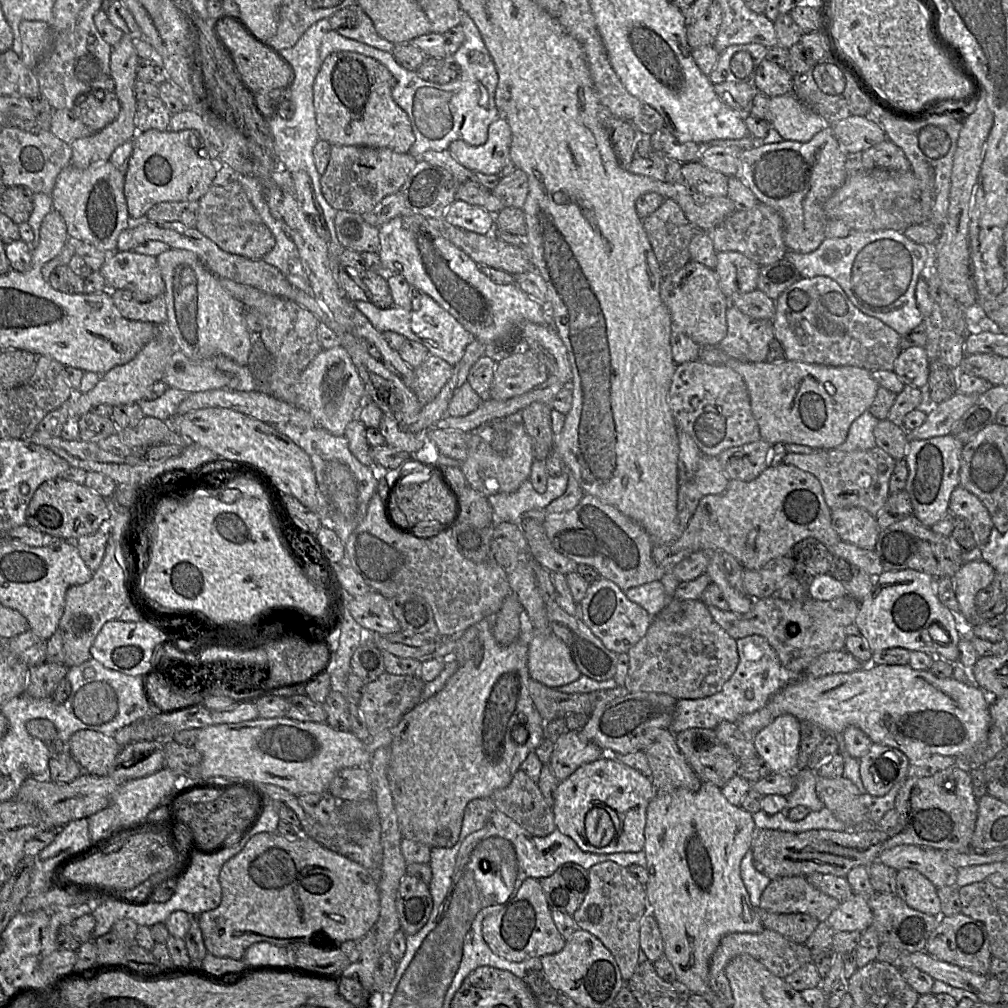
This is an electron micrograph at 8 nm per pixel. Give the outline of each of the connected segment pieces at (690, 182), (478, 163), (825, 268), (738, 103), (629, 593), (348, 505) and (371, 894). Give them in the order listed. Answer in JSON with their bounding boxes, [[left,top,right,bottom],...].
[[682,161,729,198],[448,117,511,175],[784,229,932,336],[714,82,758,119],[624,581,671,617],[274,423,379,544],[198,832,379,960]]

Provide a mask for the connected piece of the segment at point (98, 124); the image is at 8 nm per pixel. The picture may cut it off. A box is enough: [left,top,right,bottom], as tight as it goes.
[72,90,120,132]

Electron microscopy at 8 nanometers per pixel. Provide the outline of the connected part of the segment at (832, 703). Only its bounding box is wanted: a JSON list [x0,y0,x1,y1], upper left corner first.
[734,665,991,765]

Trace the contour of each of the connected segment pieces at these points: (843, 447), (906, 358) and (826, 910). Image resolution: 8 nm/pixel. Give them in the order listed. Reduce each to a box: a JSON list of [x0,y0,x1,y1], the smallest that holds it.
[[836,411,879,452],[893,347,929,390],[759,876,840,921]]

